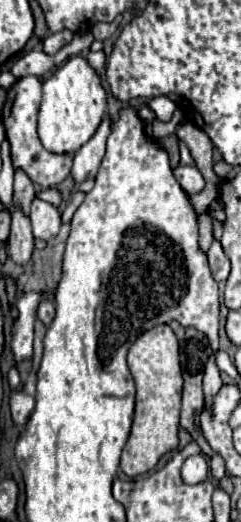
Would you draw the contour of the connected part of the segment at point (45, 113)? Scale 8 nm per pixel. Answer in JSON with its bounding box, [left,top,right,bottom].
[39,56,107,156]

